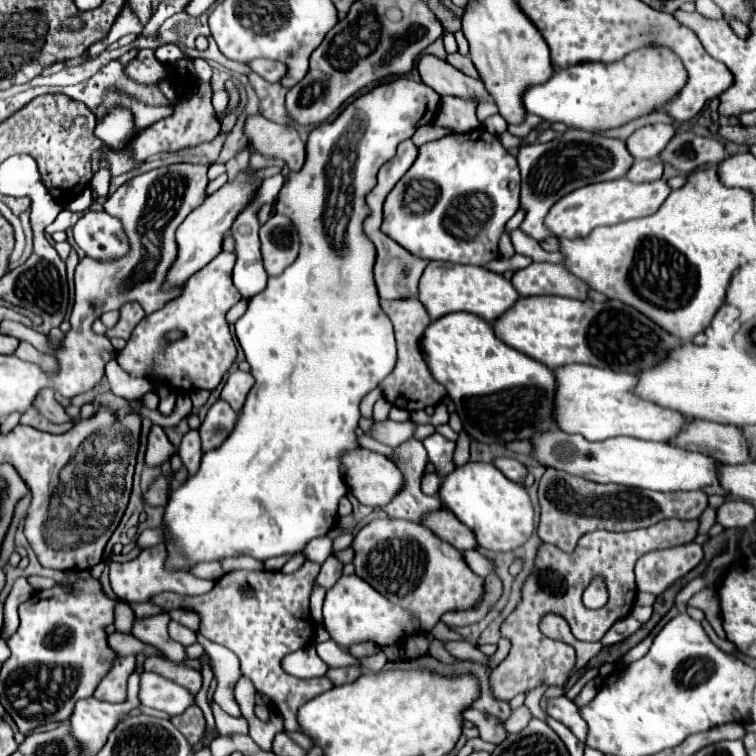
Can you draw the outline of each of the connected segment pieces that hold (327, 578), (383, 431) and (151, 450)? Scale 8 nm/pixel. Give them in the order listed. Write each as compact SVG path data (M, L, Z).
M330 557L330 559L322 565L322 569L320 569L318 577L314 579L314 583L316 583L318 587L330 589L330 587L334 587L334 583L340 579L340 573L342 573L342 563L340 563L338 559Z
M384 421L384 423L374 423L374 439L390 445L390 447L398 447L400 443L414 439L414 431L416 431L416 423L414 421L404 421L404 423L396 423L396 421Z
M152 425L148 433L148 443L146 443L146 463L148 465L160 465L174 453L174 447L170 445L166 433L162 427Z

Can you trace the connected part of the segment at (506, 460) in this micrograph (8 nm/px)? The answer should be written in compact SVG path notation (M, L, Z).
M498 457L498 459L494 459L492 461L494 463L494 467L498 467L510 481L514 481L514 483L522 483L524 481L524 477L526 477L526 467L520 463L520 461L516 461L516 459L510 459L510 457Z

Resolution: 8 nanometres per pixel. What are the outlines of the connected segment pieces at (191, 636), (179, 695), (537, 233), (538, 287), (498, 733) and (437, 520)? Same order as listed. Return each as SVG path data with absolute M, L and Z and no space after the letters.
M176 621L169 622L168 633L174 641L182 643L184 647L188 647L188 645L196 643L196 633L194 633L194 631L190 631L188 627L184 627L184 625L180 625L180 623L176 623Z
M142 673L140 701L146 707L166 711L170 716L184 713L188 705L194 705L194 695L168 679L162 679L158 673Z
M568 129L564 135L560 135L550 143L524 145L518 149L516 159L522 171L520 207L526 211L526 217L520 229L536 241L544 241L546 237L554 235L544 225L544 217L548 215L548 211L558 199L590 183L620 179L622 175L626 175L626 171L630 169L630 163L634 161L620 139L608 139L608 137L596 135L596 149L594 149L594 133L578 131L578 129Z
M532 263L520 271L514 273L512 277L512 285L516 287L516 291L522 297L530 297L530 295L562 295L562 297L574 297L574 299L586 299L588 287L574 275L568 275L568 271L562 265L554 265L554 263Z
M466 709L466 711L476 717L476 719L466 719L466 721L472 721L474 725L478 725L480 737L484 741L490 741L490 743L498 745L498 743L502 743L506 739L506 731L502 729L502 723L498 723L494 717L488 717L488 715L484 715L484 713L476 711L476 709Z
M438 509L438 515L430 515L424 523L428 529L440 535L440 539L446 539L450 545L454 545L460 551L466 549L478 549L478 541L474 539L474 533L466 529L450 511Z

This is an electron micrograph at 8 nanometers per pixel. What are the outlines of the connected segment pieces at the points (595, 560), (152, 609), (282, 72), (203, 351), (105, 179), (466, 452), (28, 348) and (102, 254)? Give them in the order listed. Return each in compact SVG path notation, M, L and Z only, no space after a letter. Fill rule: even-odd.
M664 519L648 529L636 529L628 533L608 533L608 531L586 533L572 555L560 551L554 545L542 543L534 559L534 569L522 585L522 597L516 609L500 625L500 635L508 639L512 647L508 657L490 673L490 689L494 697L498 701L510 701L520 693L528 695L532 689L540 685L562 687L570 679L576 667L576 655L570 645L544 637L540 631L540 619L548 613L556 613L568 621L572 635L576 639L600 641L604 633L610 629L610 625L630 615L634 607L636 561L648 551L690 543L696 537L696 531L698 531L698 521ZM594 577L602 577L608 589L608 603L596 611L586 609L580 601L582 591L592 583Z
M132 603L132 609L134 609L138 619L144 619L144 617L150 617L150 615L156 615L156 613L164 613L162 607L152 605L152 603Z
M256 59L248 63L258 75L262 75L270 83L280 83L280 79L286 77L288 67L280 61L270 61L270 59Z
M222 251L214 261L210 261L204 269L200 269L198 273L194 273L184 285L182 285L182 293L168 301L166 307L154 311L152 315L146 315L136 329L132 331L132 337L128 339L126 347L118 353L116 359L120 359L120 367L132 375L132 377L154 377L154 379L162 379L168 381L168 385L172 385L174 389L188 393L192 389L206 389L212 391L218 387L218 383L222 381L224 373L230 369L230 365L236 359L236 347L226 323L226 313L232 305L236 305L240 301L240 295L236 291L236 287L232 285L232 267L236 263L236 253L234 251ZM170 331L182 331L182 339L176 341L168 341L166 335Z
M102 167L98 173L94 173L90 187L92 187L100 197L108 197L108 185L110 185L110 175L108 175L106 167Z
M463 430L460 432L460 439L456 443L456 451L454 451L454 463L458 467L466 465L470 459L470 438Z
M22 341L20 345L18 345L18 349L14 351L14 355L18 357L18 359L22 359L22 361L32 361L32 363L38 363L40 361L40 353L30 345L30 343L26 343L26 341Z
M88 211L72 227L78 249L94 261L116 261L130 253L128 235L120 219L104 211Z

